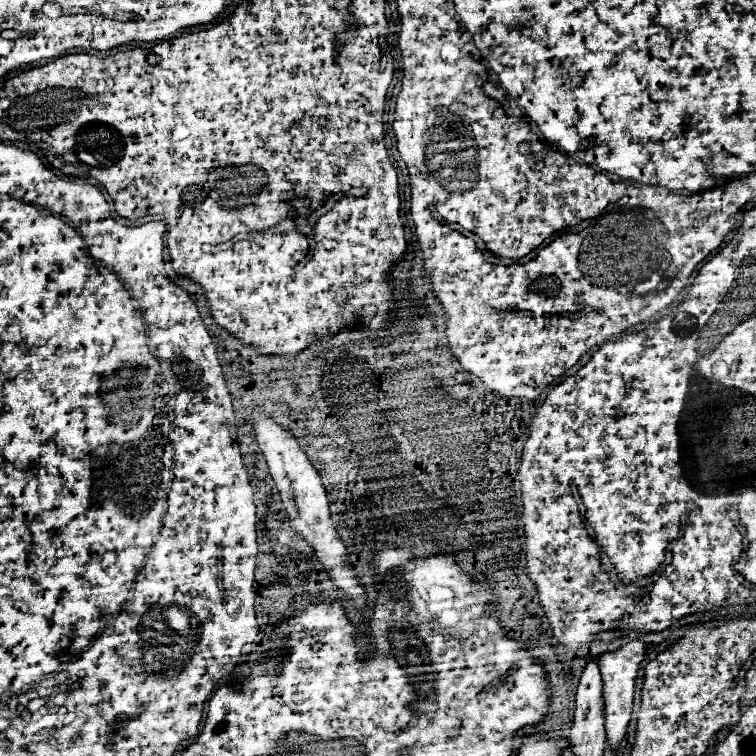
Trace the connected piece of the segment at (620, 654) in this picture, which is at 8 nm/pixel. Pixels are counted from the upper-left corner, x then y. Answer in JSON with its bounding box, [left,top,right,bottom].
[599,641,645,749]

